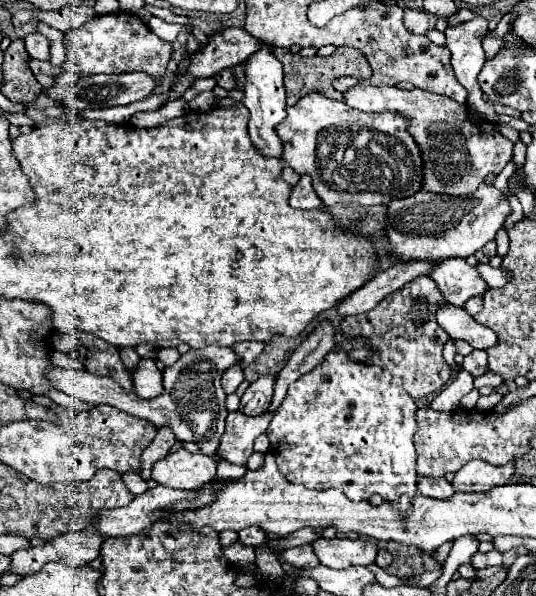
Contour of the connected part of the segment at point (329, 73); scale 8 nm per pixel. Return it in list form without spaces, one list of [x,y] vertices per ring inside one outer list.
[[[276,47],[274,55],[284,65],[284,85],[286,85],[288,105],[296,105],[298,99],[302,99],[308,93],[322,93],[330,99],[342,101],[342,93],[338,93],[332,87],[334,79],[344,77],[344,75],[350,75],[350,77],[356,77],[356,79],[370,79],[370,73],[372,73],[366,57],[358,49],[350,49],[350,47],[336,49],[330,57],[316,57],[316,55],[314,57],[300,57],[298,53],[292,53],[290,49],[284,49],[284,47]]]

